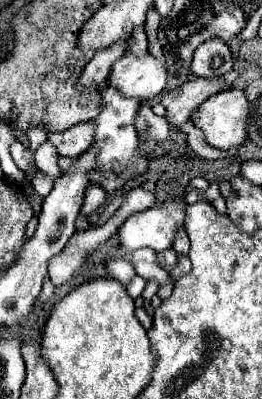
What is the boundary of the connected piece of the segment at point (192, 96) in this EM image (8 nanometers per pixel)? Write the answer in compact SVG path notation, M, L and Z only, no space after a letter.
M197 77L197 79L183 83L179 89L165 93L161 103L165 103L167 123L175 129L177 125L189 121L191 111L197 109L205 99L209 99L211 95L219 91L225 91L225 85L221 85L216 78Z

